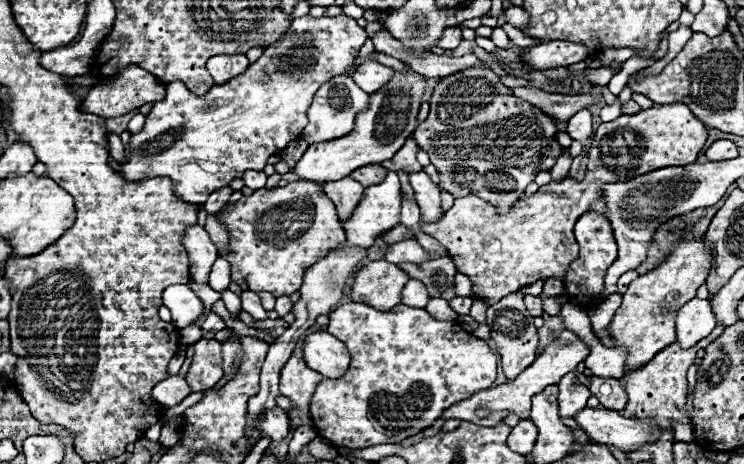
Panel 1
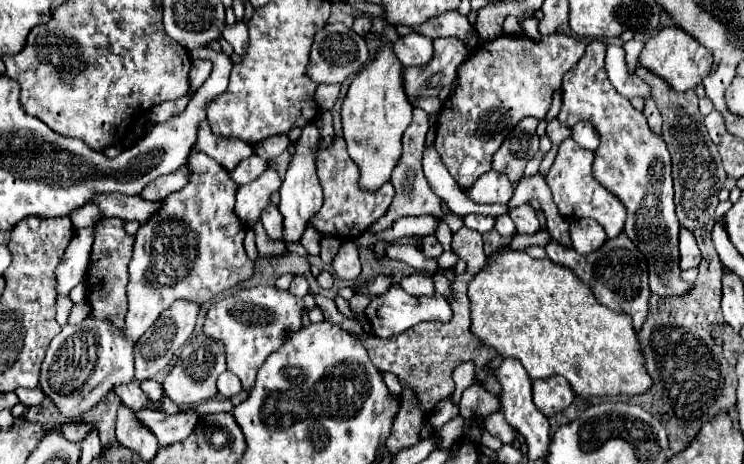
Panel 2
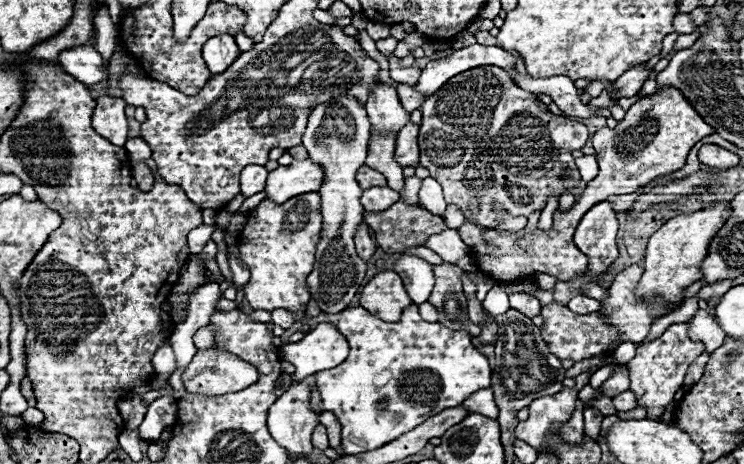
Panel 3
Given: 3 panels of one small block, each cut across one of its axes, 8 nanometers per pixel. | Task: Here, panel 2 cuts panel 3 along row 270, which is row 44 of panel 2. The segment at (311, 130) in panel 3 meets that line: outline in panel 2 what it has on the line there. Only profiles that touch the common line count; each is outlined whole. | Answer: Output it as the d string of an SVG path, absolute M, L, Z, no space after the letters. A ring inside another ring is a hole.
M342 22L326 24L312 42L310 64L306 74L318 84L342 84L350 74L356 74L368 62L368 48L362 36L346 28Z

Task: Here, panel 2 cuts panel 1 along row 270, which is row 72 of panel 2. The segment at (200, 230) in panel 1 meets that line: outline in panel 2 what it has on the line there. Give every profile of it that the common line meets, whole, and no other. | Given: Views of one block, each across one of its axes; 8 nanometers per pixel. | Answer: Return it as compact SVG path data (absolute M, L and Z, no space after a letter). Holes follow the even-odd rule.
M194 60L192 62L192 68L190 68L190 90L196 92L204 80L210 76L210 70L212 70L212 62L208 60Z

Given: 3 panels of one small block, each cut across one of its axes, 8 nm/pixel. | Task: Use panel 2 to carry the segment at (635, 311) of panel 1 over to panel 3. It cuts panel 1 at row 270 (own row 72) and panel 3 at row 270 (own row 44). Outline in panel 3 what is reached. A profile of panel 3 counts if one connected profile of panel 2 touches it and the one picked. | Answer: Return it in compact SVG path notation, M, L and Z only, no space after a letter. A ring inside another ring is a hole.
M714 204L692 214L674 216L656 234L652 234L646 248L644 274L636 286L636 296L640 296L640 300L656 300L660 296L662 300L668 300L668 304L682 304L684 290L704 278L700 264L708 254L708 244L712 236L716 236L716 232L722 228L728 214L728 204Z

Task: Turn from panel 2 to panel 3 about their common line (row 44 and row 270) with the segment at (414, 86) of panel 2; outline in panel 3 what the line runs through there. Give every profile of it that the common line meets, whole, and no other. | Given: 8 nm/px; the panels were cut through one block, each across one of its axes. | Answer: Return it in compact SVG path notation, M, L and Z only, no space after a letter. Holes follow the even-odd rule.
M442 262L434 266L436 284L430 292L428 302L436 306L436 310L444 316L440 318L440 324L452 328L452 330L466 330L472 336L480 334L480 328L470 322L466 312L466 296L462 292L462 274L464 270L456 264Z

